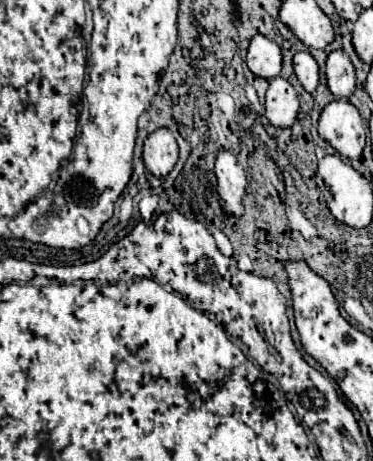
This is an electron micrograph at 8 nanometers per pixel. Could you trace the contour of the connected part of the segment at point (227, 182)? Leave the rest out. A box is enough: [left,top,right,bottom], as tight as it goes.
[215,149,247,217]

